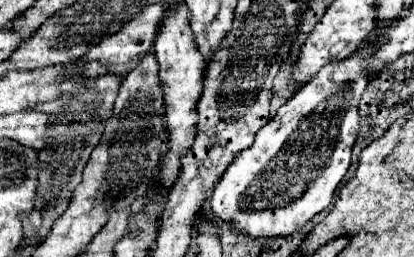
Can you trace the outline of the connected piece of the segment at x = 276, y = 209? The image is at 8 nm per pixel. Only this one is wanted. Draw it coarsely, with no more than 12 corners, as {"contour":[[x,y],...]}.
{"contour":[[374,32],[258,130],[210,210],[248,238],[330,206]]}

